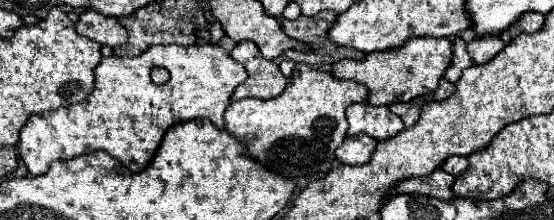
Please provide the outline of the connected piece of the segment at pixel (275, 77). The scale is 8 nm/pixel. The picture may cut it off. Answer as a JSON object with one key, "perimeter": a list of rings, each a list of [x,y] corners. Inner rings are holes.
{"perimeter":[[[250,41],[238,43],[230,55],[234,61],[242,63],[248,71],[248,79],[236,87],[232,101],[246,99],[246,97],[272,99],[284,91],[286,77],[280,73],[278,65],[274,61],[264,59]]]}

